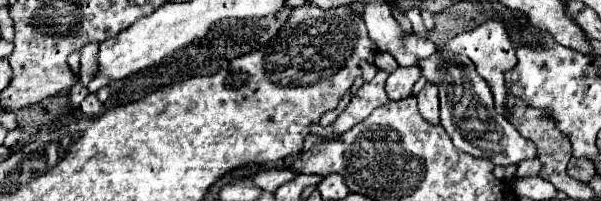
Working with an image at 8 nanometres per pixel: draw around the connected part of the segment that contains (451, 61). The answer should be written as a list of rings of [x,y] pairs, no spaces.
[[[436,50],[432,56],[420,62],[420,68],[422,76],[430,84],[438,86],[442,126],[458,150],[476,158],[488,158],[498,166],[510,166],[528,158],[536,158],[536,146],[522,138],[518,130],[502,114],[496,112],[492,90],[484,78],[476,74],[476,68],[468,56]]]

